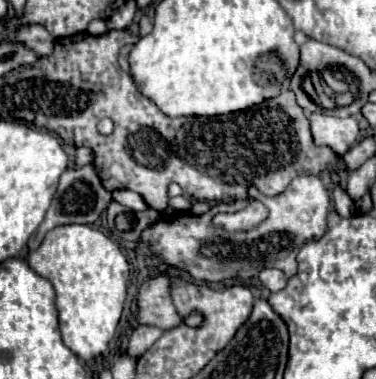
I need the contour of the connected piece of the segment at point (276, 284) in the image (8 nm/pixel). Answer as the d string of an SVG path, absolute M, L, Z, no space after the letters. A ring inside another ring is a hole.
M268 268L268 270L262 270L260 272L260 282L270 290L270 292L278 292L278 290L282 290L284 286L286 286L286 276L284 276L284 272L280 272L280 270L276 270L276 268Z

